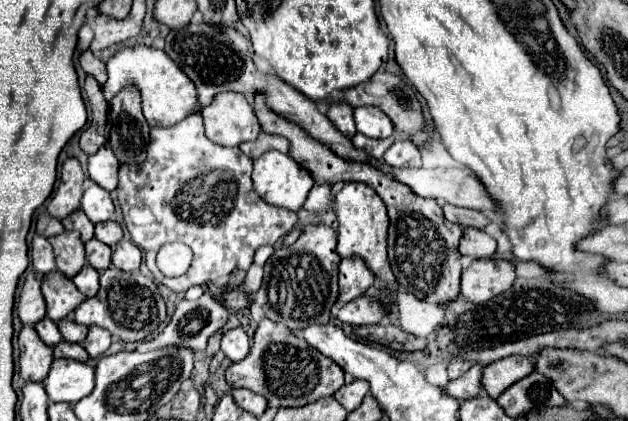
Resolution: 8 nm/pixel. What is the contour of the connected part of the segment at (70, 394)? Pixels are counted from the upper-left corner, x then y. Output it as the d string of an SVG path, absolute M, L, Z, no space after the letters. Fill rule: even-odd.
M59 358L53 360L45 380L45 392L53 402L77 404L93 390L93 368L89 364Z

